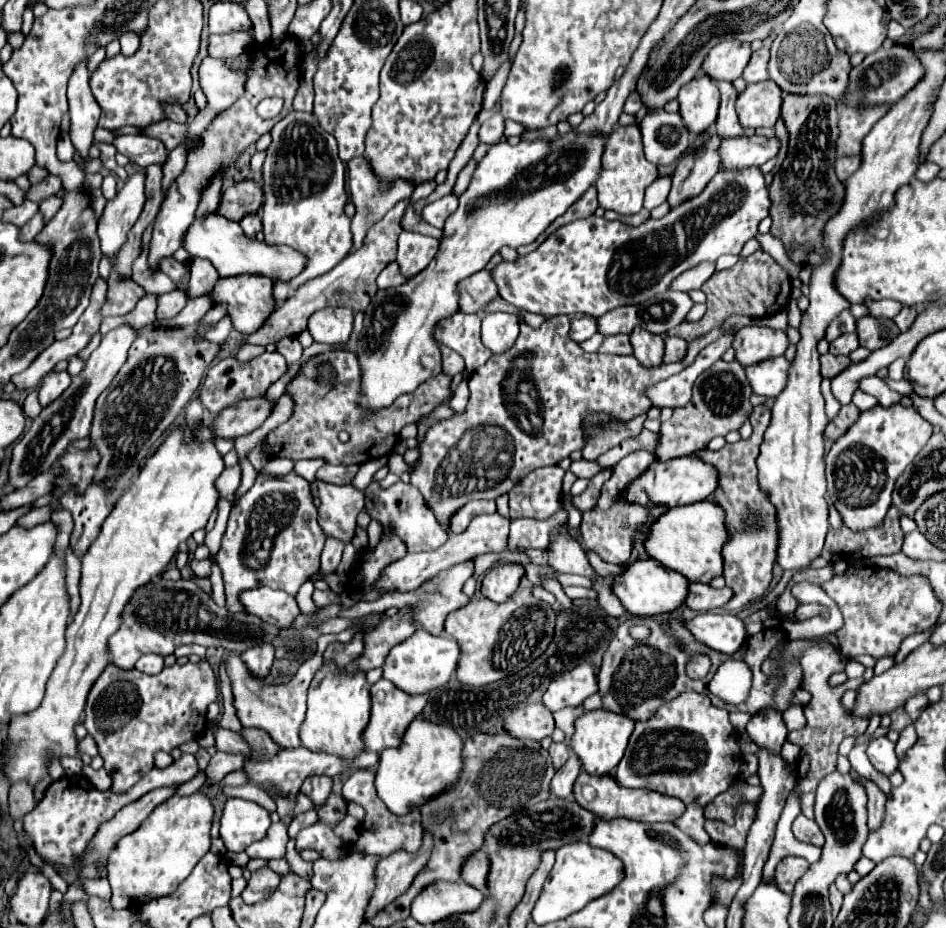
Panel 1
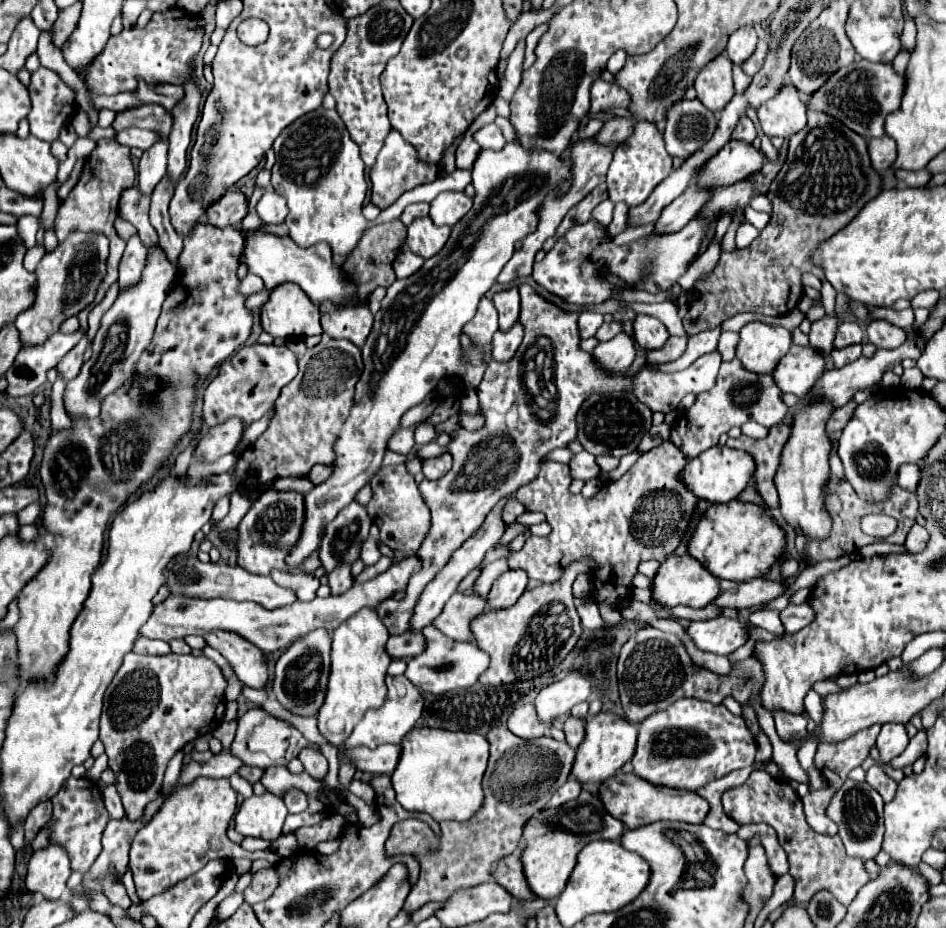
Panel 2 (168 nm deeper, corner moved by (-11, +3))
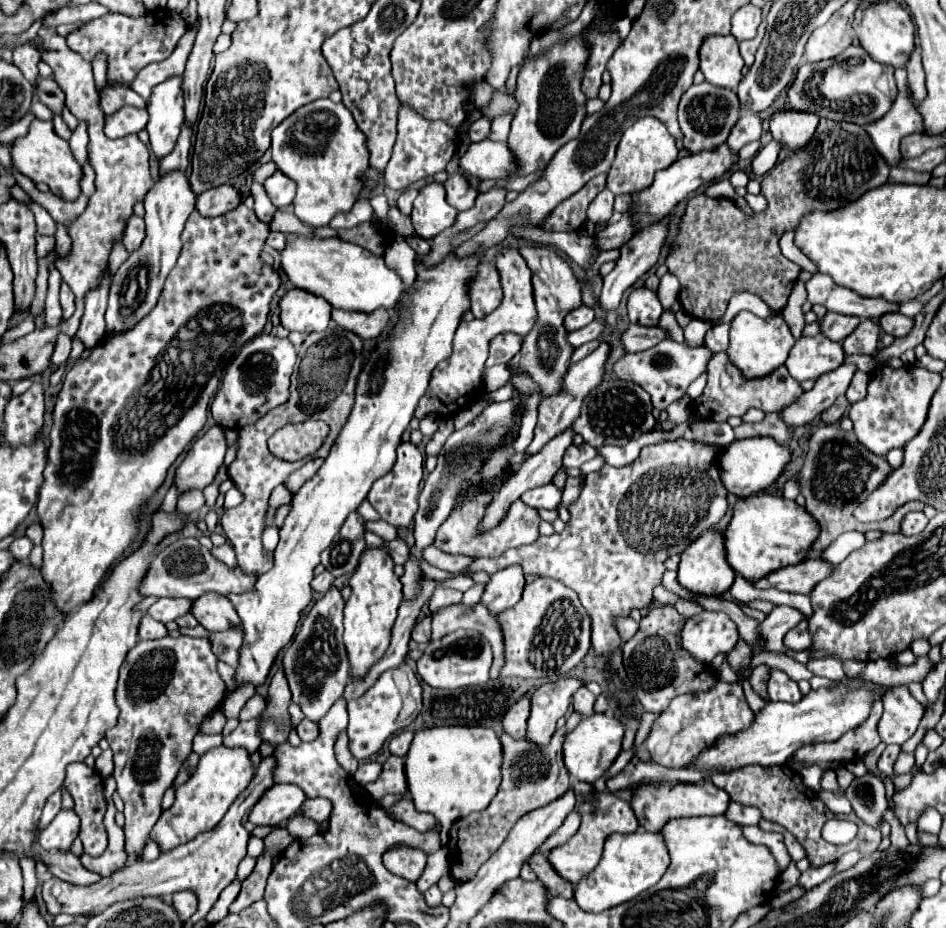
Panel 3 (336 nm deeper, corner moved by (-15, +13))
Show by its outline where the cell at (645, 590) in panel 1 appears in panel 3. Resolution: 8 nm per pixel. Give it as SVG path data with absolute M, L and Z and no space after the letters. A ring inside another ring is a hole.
M707 530L693 544L689 544L689 548L681 554L681 564L679 564L677 574L679 574L677 576L679 584L683 584L685 588L691 588L693 592L703 592L707 596L721 596L723 592L727 592L737 574L729 566L727 556L725 556L723 530Z

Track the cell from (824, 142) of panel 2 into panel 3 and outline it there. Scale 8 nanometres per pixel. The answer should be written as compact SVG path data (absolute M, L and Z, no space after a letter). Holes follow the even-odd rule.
M821 120L815 140L811 140L799 156L787 156L763 178L761 194L767 198L767 208L763 212L745 216L733 200L709 198L705 194L693 196L687 202L679 222L679 236L665 262L669 272L681 282L679 302L683 310L699 320L721 318L733 294L751 292L773 312L781 312L801 272L801 268L779 250L783 232L795 230L805 212L813 208L841 208L867 190L885 184L887 176L889 164L875 152L863 126Z

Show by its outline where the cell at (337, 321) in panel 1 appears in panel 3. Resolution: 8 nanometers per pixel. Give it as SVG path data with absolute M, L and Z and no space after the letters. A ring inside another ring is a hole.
M379 308L379 312L347 312L347 310L333 310L333 322L349 332L355 332L363 340L377 338L389 322L389 312Z

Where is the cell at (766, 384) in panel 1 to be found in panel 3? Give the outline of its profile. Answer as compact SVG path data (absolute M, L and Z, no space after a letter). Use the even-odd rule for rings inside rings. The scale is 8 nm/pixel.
M825 336L813 338L799 338L789 352L785 366L789 368L791 376L799 382L803 380L817 380L819 376L837 370L845 360L843 348L839 342L831 342Z

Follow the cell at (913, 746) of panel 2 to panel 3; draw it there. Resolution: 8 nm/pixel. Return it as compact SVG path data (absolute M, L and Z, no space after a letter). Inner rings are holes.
M901 752L899 758L897 758L897 762L895 762L895 768L893 768L893 770L895 770L895 776L899 776L899 774L909 774L911 768L913 768L913 764L915 764L913 754Z

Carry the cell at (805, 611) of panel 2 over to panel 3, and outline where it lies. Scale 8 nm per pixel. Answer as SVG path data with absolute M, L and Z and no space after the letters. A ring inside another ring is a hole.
M775 606L773 612L757 626L757 634L763 640L763 646L755 646L753 654L763 652L783 652L783 636L799 624L799 620L805 618L799 610L789 606Z

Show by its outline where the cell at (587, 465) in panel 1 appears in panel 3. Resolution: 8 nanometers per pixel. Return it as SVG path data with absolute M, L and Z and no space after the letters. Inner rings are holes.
M573 444L563 456L563 466L565 468L579 468L583 462L587 462L587 460L591 460L595 456L597 456L597 450L593 446L589 446L589 444L581 444L581 446Z

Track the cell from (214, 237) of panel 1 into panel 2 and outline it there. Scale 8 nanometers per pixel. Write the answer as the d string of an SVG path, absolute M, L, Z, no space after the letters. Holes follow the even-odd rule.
M241 230L241 234L243 234L243 248L239 262L245 264L251 274L263 278L265 288L271 290L277 284L295 282L311 298L311 302L317 304L323 300L331 300L337 304L337 308L343 308L347 298L355 296L353 282L343 278L341 266L333 264L331 248L325 242L313 244L309 248L301 248L289 236L277 236L265 230Z

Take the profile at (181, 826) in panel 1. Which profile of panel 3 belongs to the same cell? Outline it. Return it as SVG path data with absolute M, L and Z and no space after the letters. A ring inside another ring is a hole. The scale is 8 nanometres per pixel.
M221 744L217 748L211 748L201 756L195 776L191 776L183 786L177 788L175 804L161 814L151 832L151 840L159 844L161 852L167 852L179 844L193 840L197 834L215 828L229 806L235 802L235 798L247 788L253 776L255 764L251 762L251 756L243 746L229 748Z

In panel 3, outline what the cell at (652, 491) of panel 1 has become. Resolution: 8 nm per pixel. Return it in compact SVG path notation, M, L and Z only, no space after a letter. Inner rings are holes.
M773 438L735 440L733 444L725 446L721 452L721 458L719 458L721 480L731 494L739 498L747 498L771 488L787 468L789 460L791 460L791 448L777 444Z

